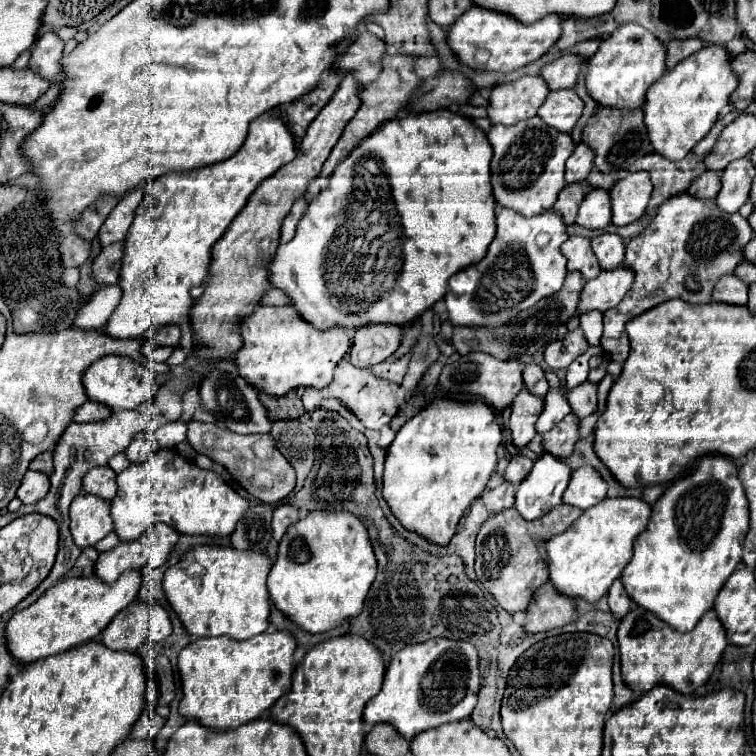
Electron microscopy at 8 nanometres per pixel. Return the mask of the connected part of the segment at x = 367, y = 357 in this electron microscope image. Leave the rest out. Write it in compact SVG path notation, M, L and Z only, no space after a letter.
M375 323L359 327L353 335L349 361L355 367L373 367L397 351L401 343L401 327L393 323Z

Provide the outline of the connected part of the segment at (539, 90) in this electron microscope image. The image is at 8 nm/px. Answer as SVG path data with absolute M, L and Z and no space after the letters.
M525 75L517 81L495 85L489 97L487 113L493 125L515 125L537 115L549 87L541 75Z

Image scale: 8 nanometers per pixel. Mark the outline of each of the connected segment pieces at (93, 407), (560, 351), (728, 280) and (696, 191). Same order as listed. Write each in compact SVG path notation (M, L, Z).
M85 401L75 411L73 421L77 421L77 423L91 423L91 421L103 421L103 419L109 419L109 417L111 417L111 409L107 405L97 403L97 401Z
M575 329L567 333L561 341L553 341L547 345L545 363L551 369L567 369L587 349L589 349L589 341L585 339L583 329Z
M725 275L717 281L711 301L731 303L731 305L745 305L747 303L747 285L737 275Z
M703 171L689 187L689 193L693 197L699 197L699 199L715 199L715 195L719 193L719 187L721 187L721 179L719 179L719 173L717 171Z

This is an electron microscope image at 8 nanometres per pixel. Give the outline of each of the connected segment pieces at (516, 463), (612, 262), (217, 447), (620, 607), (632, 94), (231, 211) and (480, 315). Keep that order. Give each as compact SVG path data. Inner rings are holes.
M517 453L505 471L505 479L511 483L521 483L527 477L527 473L531 471L531 467L533 467L533 461L529 457Z
M603 233L591 241L601 269L615 269L625 259L625 241L619 235Z
M189 421L189 429L187 429L187 441L197 453L203 453L211 457L213 461L223 463L229 469L231 477L237 479L241 487L245 487L259 501L275 503L285 499L295 487L295 469L291 467L291 463L287 463L287 459L283 459L283 455L277 449L271 451L269 459L261 459L253 451L253 445L261 441L263 437L265 435L237 435L237 433L231 433L229 429L219 429L213 423L205 425L199 421Z
M615 579L615 583L611 585L611 591L609 591L609 607L611 607L611 611L621 619L621 617L627 615L631 605L633 605L631 597L627 595L627 591L623 591L621 579Z
M637 23L621 25L599 45L599 51L587 61L587 91L603 107L639 109L645 103L645 93L651 83L665 73L665 57L665 45L649 29Z
M261 115L251 121L247 139L233 157L191 171L169 171L151 181L125 239L119 277L123 297L103 331L117 339L133 339L161 325L177 323L181 330L180 348L191 350L193 331L189 311L193 299L189 289L207 281L213 245L245 207L257 185L293 159L295 141L285 123L279 117Z
M499 207L497 235L489 245L485 259L457 271L457 275L449 279L449 291L445 293L449 323L495 331L511 323L519 311L529 309L543 297L559 291L567 277L567 259L561 253L561 245L567 239L567 225L553 209L527 219L517 211Z

